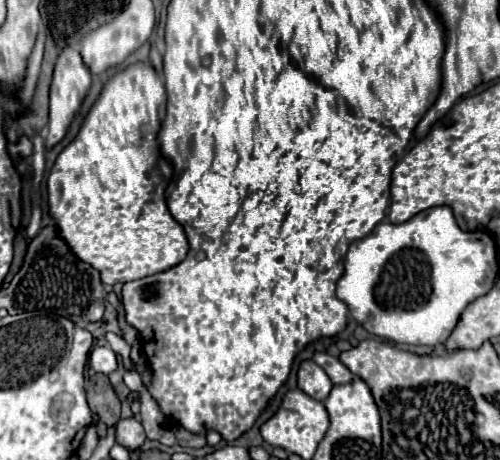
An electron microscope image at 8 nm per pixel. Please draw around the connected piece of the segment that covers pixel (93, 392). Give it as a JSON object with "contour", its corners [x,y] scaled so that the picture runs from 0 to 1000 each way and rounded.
{"contour":[[[186,813],[174,835],[178,883],[214,926],[230,926],[242,904],[242,870],[210,813]]]}

